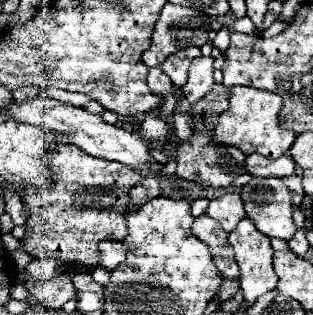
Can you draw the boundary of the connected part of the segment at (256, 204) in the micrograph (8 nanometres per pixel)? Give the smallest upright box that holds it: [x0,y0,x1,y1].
[240,179,296,241]

